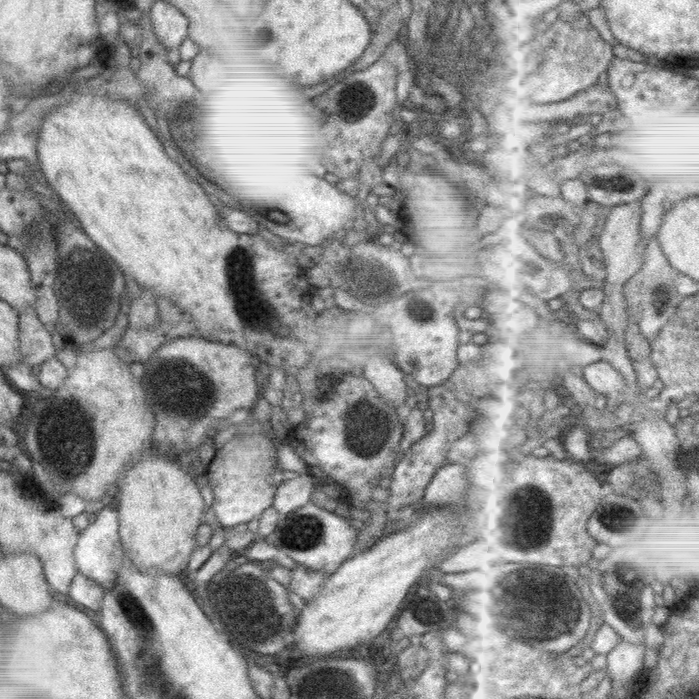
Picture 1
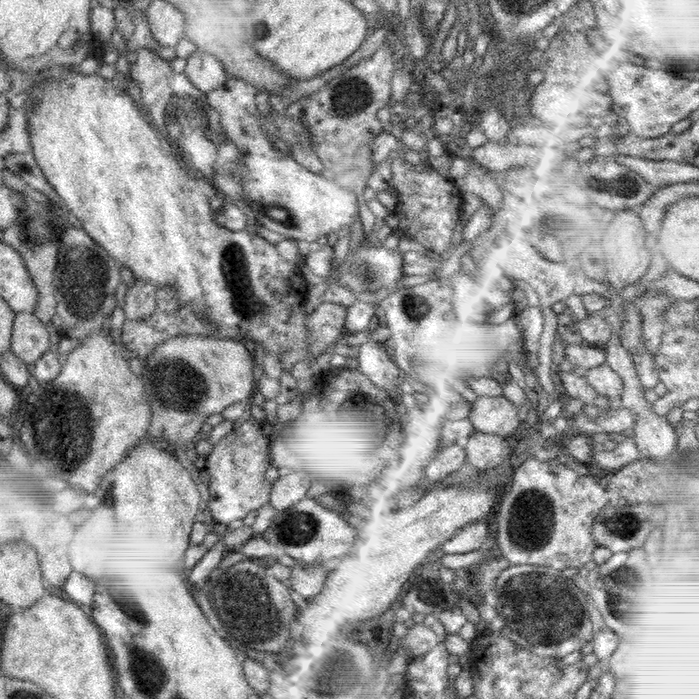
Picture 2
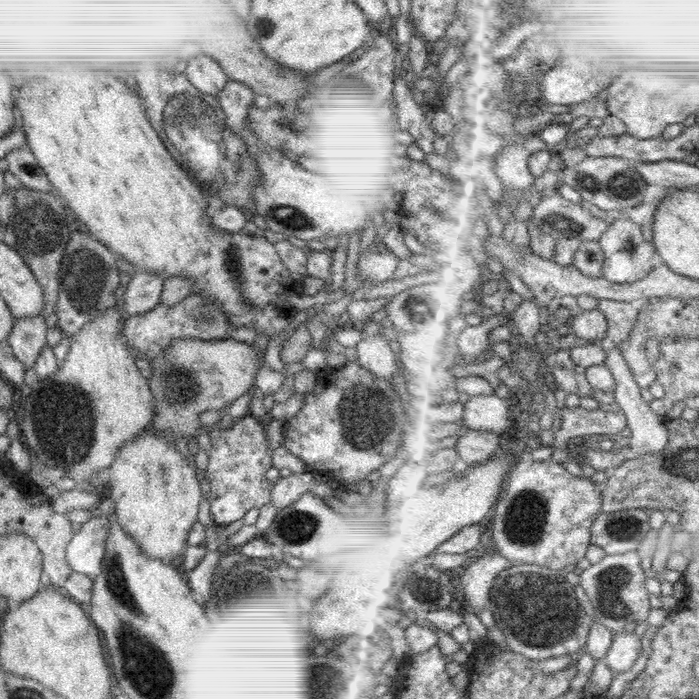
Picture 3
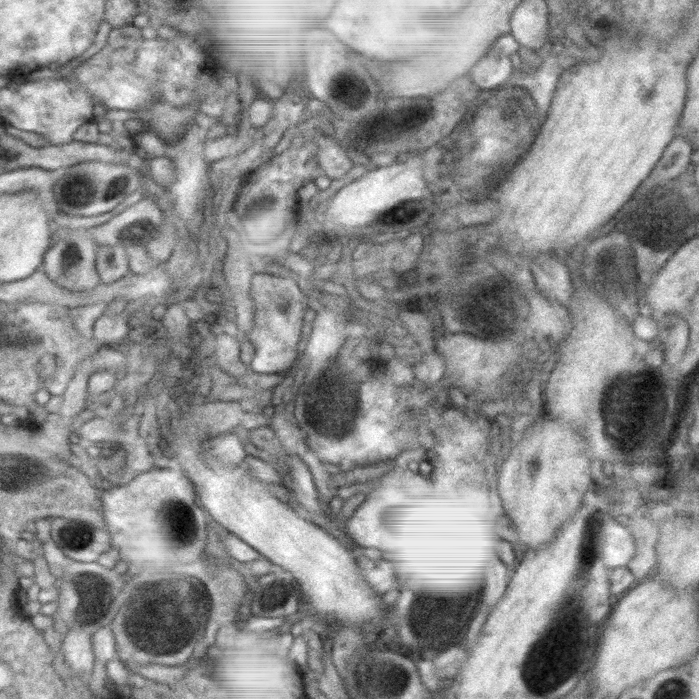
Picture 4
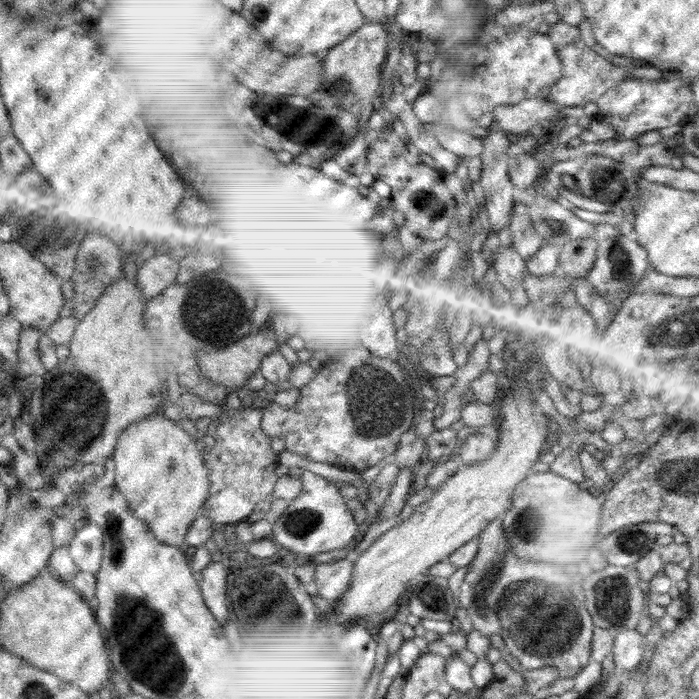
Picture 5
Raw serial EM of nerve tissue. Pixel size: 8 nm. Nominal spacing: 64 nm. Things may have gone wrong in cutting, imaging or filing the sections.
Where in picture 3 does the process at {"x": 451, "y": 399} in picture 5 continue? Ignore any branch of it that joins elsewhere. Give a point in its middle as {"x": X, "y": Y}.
{"x": 474, "y": 341}

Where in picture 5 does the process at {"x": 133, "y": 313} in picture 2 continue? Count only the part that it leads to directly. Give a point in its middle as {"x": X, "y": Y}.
{"x": 154, "y": 276}

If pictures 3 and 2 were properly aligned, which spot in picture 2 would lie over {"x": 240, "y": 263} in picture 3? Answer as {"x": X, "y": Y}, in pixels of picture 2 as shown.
{"x": 237, "y": 263}

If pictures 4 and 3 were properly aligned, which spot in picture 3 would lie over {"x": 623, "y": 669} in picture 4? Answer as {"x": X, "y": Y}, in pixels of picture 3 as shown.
{"x": 74, "y": 676}

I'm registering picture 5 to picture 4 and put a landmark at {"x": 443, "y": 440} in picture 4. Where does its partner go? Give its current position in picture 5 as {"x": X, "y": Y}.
{"x": 264, "y": 443}

